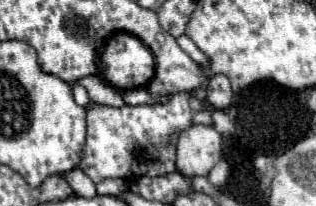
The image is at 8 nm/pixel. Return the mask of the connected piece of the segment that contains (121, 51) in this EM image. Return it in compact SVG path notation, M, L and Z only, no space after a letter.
M115 33L101 53L101 75L115 89L145 87L153 73L151 49L129 33Z

